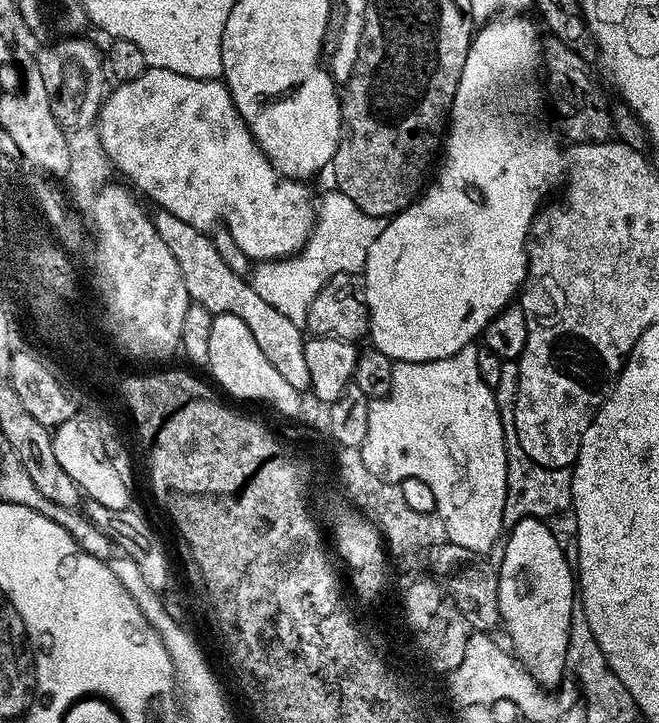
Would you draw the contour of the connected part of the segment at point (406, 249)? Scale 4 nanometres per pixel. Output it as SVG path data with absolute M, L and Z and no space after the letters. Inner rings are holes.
M504 14L499 18L492 18L487 21L488 24L484 29L482 27L472 37L472 45L468 51L468 57L466 58L466 66L462 70L462 78L458 82L458 90L454 94L454 102L452 103L452 109L450 111L450 127L446 132L446 143L442 148L442 157L444 156L444 165L440 168L440 173L436 176L436 181L432 185L429 183L427 187L423 189L422 195L415 202L403 208L401 212L396 213L381 227L378 238L374 238L374 246L370 246L370 250L366 254L366 262L362 269L362 283L364 285L364 293L366 294L366 302L368 303L368 327L370 329L370 342L371 347L382 354L386 355L393 362L430 362L431 360L437 360L438 358L450 358L450 354L458 354L458 350L462 350L467 344L473 343L483 333L484 327L490 321L492 321L496 315L503 310L503 308L509 307L517 299L518 293L521 291L524 279L528 276L528 242L530 239L530 229L533 220L536 218L536 213L540 211L542 205L549 199L548 195L551 194L552 188L559 189L562 181L566 176L566 156L560 148L556 145L556 140L548 132L540 132L540 88L536 85L536 72L541 71L542 68L542 36L536 33L536 28L528 20L523 20L525 17L520 14Z

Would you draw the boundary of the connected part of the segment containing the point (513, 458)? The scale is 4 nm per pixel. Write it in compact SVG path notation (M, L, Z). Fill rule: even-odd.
M506 360L499 365L500 373L494 379L494 391L496 394L496 405L498 406L498 414L502 422L502 434L504 435L504 445L506 446L506 506L504 507L505 525L511 526L517 524L519 520L525 520L528 516L533 516L535 520L547 521L548 516L556 516L559 512L568 512L572 506L572 474L571 471L561 470L559 468L547 468L538 462L534 462L534 458L530 458L530 454L526 454L526 450L522 450L522 442L518 438L518 426L514 426L514 414L518 411L518 405L521 403L518 398L518 386L520 385L520 366L515 360Z

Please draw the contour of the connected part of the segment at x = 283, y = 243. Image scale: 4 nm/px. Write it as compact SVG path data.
M149 68L147 72L144 72L138 78L117 83L107 93L104 105L100 108L98 129L101 144L104 147L105 154L111 161L111 167L117 173L120 171L125 176L123 179L141 197L149 196L157 204L155 206L157 209L174 214L174 218L182 218L182 222L186 222L190 226L201 230L212 230L212 227L223 216L232 216L236 212L236 233L233 234L232 240L252 259L252 262L282 260L286 256L295 256L304 247L304 243L308 241L308 236L312 233L312 225L314 223L314 196L312 200L312 192L307 188L309 185L299 180L293 180L290 176L284 176L268 161L268 156L262 151L260 145L256 143L256 137L253 136L251 130L246 126L246 122L240 117L240 111L234 106L228 87L220 80L186 78L186 74L174 74L174 70Z

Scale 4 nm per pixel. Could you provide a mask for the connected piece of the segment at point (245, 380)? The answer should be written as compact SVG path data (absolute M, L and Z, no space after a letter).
M222 314L212 317L210 326L209 360L207 371L212 371L212 376L232 396L240 400L261 400L272 408L277 408L284 416L298 417L302 394L270 366L266 354L254 342L254 334L246 327L242 318L234 318L234 314Z

